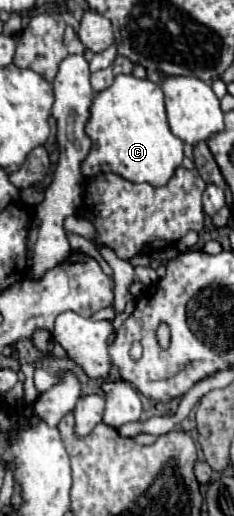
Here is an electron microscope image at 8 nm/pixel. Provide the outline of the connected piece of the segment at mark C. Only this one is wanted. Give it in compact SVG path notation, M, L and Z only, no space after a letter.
M120 74L114 78L110 88L96 94L90 112L86 132L92 138L92 150L82 164L84 178L92 178L100 172L112 172L130 182L164 186L182 164L182 140L170 132L164 110L164 94L158 84L134 78L132 74Z

